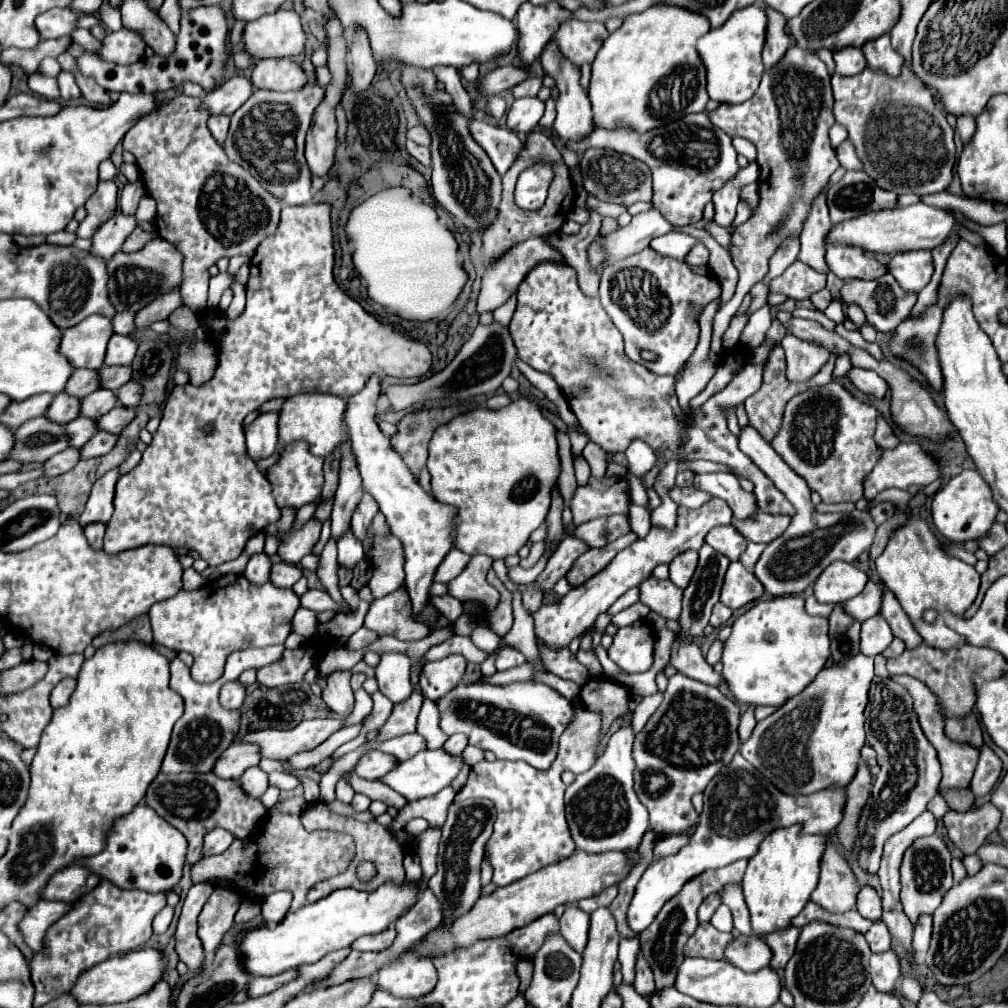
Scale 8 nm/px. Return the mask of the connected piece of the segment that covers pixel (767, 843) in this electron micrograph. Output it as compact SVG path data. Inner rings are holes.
M793 825L769 833L763 839L757 855L749 859L741 885L745 903L751 913L751 927L757 937L765 937L773 931L789 927L791 919L797 917L809 903L817 885L819 861L825 851L825 837L805 835L799 831L801 825Z

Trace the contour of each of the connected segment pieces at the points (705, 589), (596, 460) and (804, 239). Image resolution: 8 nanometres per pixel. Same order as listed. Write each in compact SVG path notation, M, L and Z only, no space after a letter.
M707 543L699 549L699 565L693 573L693 579L691 583L687 585L685 589L685 595L683 595L683 611L681 611L681 619L679 619L679 625L681 625L681 631L679 631L679 639L685 639L685 641L691 641L695 637L703 637L703 631L705 627L709 625L709 617L711 617L711 609L713 605L719 601L719 593L721 593L721 585L723 585L723 577L725 577L725 571L729 567L729 559L725 559L725 555L721 555L719 551L713 551L713 547L709 547Z
M593 441L587 443L587 447L583 449L583 457L587 459L593 477L601 479L601 477L607 473L607 465L609 465L607 459L609 459L609 455L611 455L611 453L607 453L607 451L603 451L601 447L597 447L597 443L593 443Z
M821 193L811 207L811 213L805 221L805 227L799 237L800 251L799 261L805 263L821 273L829 273L829 265L825 263L825 239L831 231L833 223L829 219L829 211L827 211L827 203L825 203L825 195Z

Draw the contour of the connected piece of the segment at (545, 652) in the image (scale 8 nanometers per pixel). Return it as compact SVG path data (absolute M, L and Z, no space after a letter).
M539 647L541 657L545 661L545 667L553 673L559 675L561 679L569 679L575 681L577 685L583 685L589 679L589 671L571 655L569 649L561 649L561 651L551 651L549 647Z

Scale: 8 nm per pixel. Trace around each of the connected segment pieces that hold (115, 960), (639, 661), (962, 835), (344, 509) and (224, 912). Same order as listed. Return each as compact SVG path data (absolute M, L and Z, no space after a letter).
M141 947L133 949L125 955L115 955L109 957L107 961L99 963L97 967L85 971L71 993L79 999L79 1003L125 1003L129 999L135 999L137 995L145 995L153 985L157 985L167 971L167 957L163 951L153 949L153 947Z
M637 621L631 627L621 627L613 635L609 659L625 673L643 673L653 665L653 627Z
M985 803L977 811L949 811L942 821L955 845L965 855L973 855L985 843L987 835L997 829L1001 813L991 803Z
M343 445L341 449L343 449L343 461L341 461L341 473L339 473L339 489L335 493L333 511L331 511L331 537L335 541L339 541L339 537L343 537L343 533L349 529L351 525L349 519L363 495L361 475L357 471L355 457L349 445Z
M215 887L213 895L205 903L199 915L199 939L203 941L207 963L213 961L215 949L219 947L223 935L233 925L233 917L239 909L241 899L227 887Z

